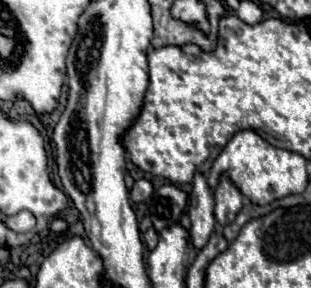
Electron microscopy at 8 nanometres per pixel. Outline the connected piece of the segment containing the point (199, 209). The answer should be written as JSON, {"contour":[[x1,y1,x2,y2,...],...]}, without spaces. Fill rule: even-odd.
{"contour":[[195,174,193,180,193,192,189,198,189,218,191,218,191,242,197,250,201,250,217,228,213,214,213,194,207,186,207,180,201,174]]}

